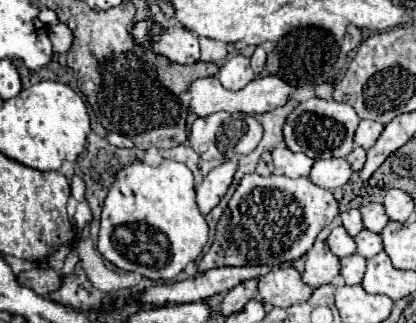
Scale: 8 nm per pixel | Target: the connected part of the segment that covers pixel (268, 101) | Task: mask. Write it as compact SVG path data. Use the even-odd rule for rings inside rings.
M267 75L263 79L253 79L247 83L241 91L229 91L221 87L217 77L207 77L207 79L197 79L189 85L189 111L195 117L207 117L217 111L227 111L227 113L247 113L247 115L261 115L267 111L273 111L275 107L285 105L289 93L293 87L289 87L283 79L277 79L275 75Z

